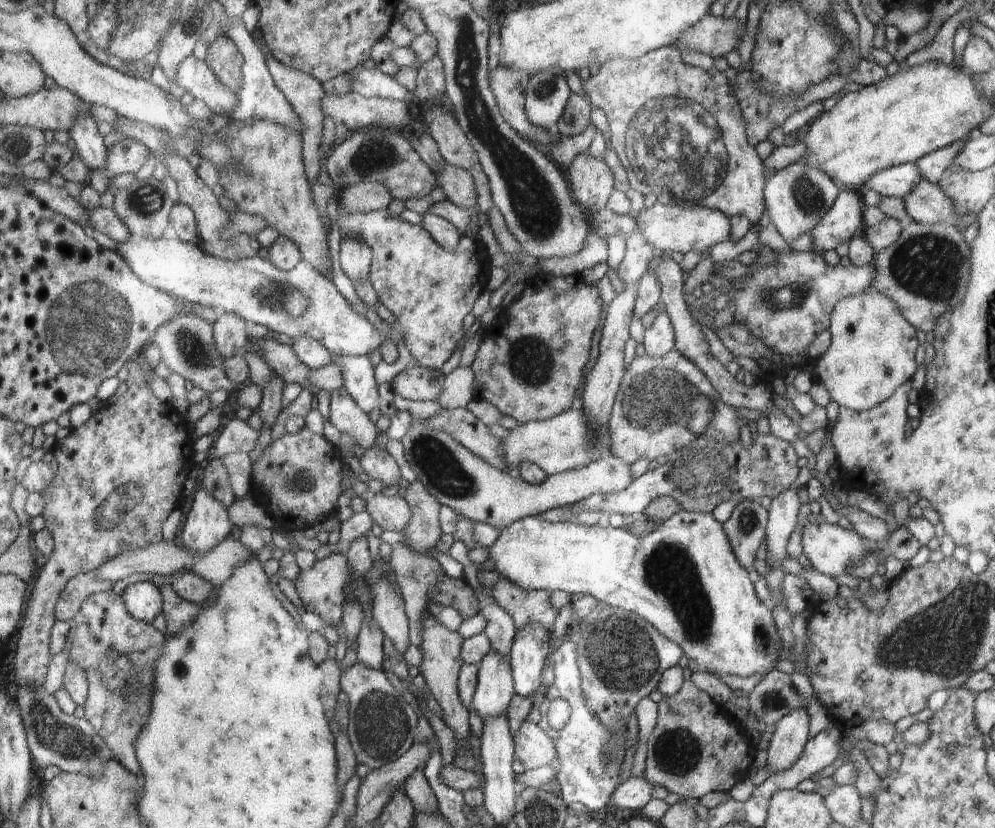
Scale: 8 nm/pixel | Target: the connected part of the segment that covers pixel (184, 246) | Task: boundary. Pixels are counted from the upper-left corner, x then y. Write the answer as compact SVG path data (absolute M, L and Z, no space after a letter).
M132 236L130 240L118 243L117 249L142 280L160 290L212 307L219 313L234 312L247 324L262 324L269 332L286 334L291 338L308 335L331 354L368 356L379 351L387 340L365 316L354 311L331 278L326 278L308 261L301 260L292 270L283 271L257 254L230 260L207 253L197 243L187 243L180 238Z

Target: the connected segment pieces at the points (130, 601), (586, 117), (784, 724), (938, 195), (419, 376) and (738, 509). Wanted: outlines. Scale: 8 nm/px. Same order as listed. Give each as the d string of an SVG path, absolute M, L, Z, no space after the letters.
M152 581L135 583L128 586L124 592L126 606L138 620L152 623L164 610L163 592Z
M571 93L557 122L558 133L575 137L586 131L591 124L591 106L592 102L584 94Z
M804 707L789 710L777 723L767 748L771 773L786 770L804 750L809 739L809 714Z
M918 179L913 190L907 192L902 200L909 221L923 225L946 223L956 226L958 219L968 215L960 215L942 189L924 179Z
M426 367L405 368L391 383L392 390L406 400L436 400L445 377L438 369Z
M742 499L723 522L733 552L746 570L751 568L758 546L765 541L766 518L769 514L759 501Z

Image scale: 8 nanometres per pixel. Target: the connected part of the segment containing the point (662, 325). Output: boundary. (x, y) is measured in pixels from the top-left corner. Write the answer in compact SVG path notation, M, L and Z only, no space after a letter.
M660 303L658 308L660 312L656 315L654 322L645 329L643 344L646 355L660 358L675 348L675 334L664 305Z

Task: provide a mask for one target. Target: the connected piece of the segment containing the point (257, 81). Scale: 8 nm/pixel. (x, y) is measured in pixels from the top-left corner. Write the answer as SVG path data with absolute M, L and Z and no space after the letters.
M224 12L222 20L223 30L229 37L232 37L236 41L243 56L243 85L239 92L241 105L237 108L234 116L242 121L254 119L256 116L258 119L271 120L285 127L294 127L299 131L301 129L301 122L298 115L294 112L290 104L288 104L282 92L276 88L273 78L266 67L262 50L255 44L253 36L246 29L244 23L243 17L233 19L228 13Z

